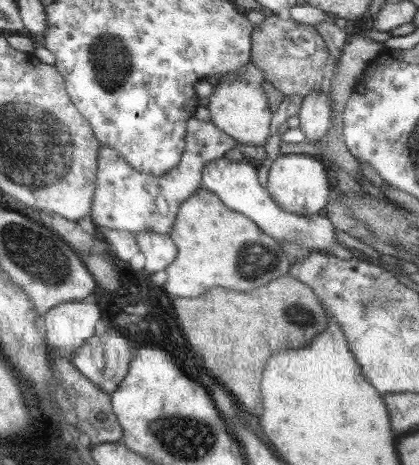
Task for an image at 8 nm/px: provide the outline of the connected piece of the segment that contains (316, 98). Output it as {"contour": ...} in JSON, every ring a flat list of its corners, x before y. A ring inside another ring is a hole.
{"contour":[[310,92,304,96,298,113,298,126,306,136,306,142,324,140,332,121,332,108,327,93]]}

